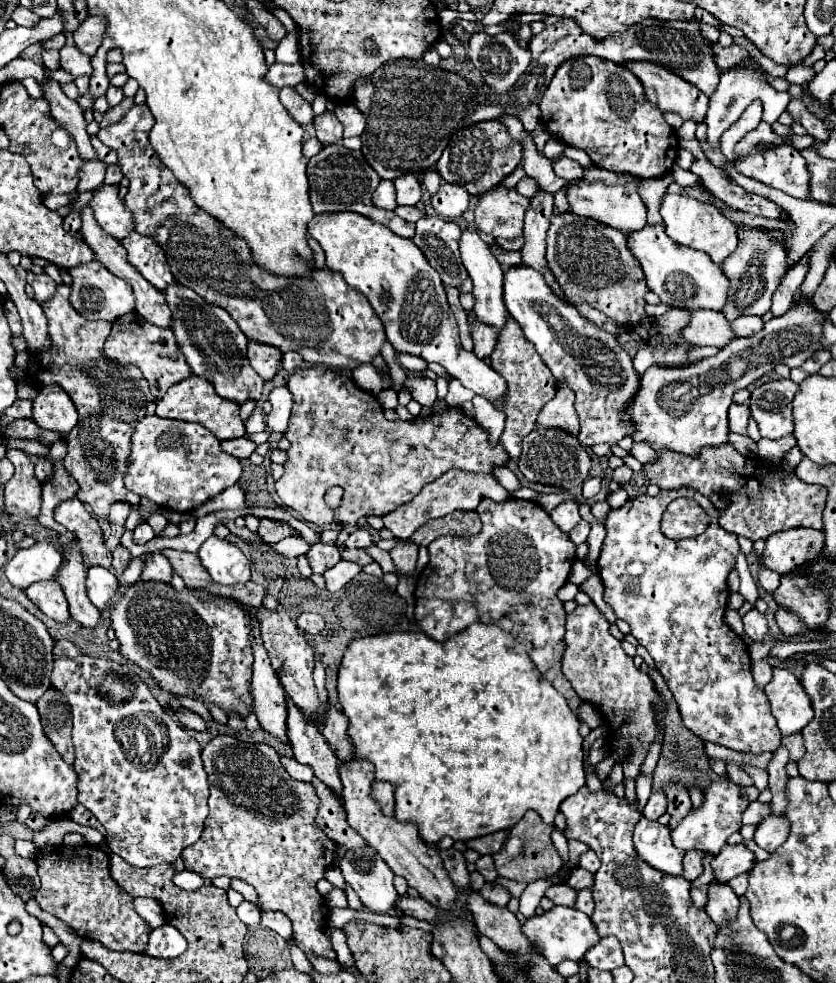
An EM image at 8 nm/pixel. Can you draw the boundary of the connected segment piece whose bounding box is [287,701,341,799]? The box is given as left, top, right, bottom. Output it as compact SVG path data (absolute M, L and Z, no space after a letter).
M289 701L289 737L293 747L293 757L309 765L319 781L323 781L339 799L341 799L341 781L339 773L335 773L337 757L325 737L321 735L321 729L315 729L315 725L307 725L303 717L299 717L299 709L295 709Z

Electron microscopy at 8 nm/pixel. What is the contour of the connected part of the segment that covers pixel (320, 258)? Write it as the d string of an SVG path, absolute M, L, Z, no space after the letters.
M307 232L307 242L311 248L314 256L314 260L317 266L323 267L325 265L325 255L324 251L321 249L320 245L311 235Z

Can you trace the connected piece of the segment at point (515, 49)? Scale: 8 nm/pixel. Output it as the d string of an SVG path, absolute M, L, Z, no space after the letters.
M485 31L473 33L469 39L469 53L467 55L469 55L471 65L477 71L481 71L483 81L499 93L505 93L507 89L511 89L511 85L515 85L515 81L525 73L525 69L529 67L529 61L531 61L529 49L521 47L511 31L503 31L497 35L487 35Z

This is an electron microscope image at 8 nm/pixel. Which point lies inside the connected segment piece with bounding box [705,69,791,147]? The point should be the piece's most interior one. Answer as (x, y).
(737, 88)

